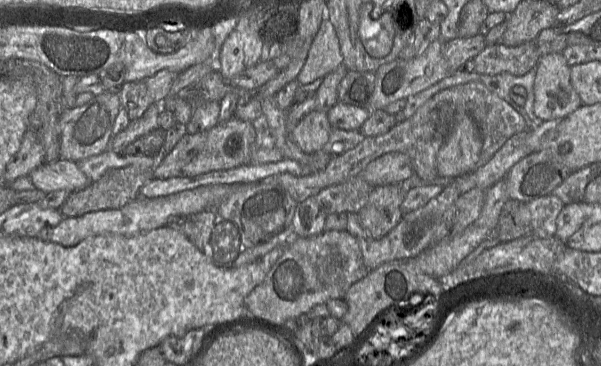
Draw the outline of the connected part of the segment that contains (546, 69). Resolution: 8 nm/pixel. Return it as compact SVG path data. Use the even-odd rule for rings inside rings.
M562 53L541 56L534 81L537 122L560 120L582 105L571 84L570 68Z

